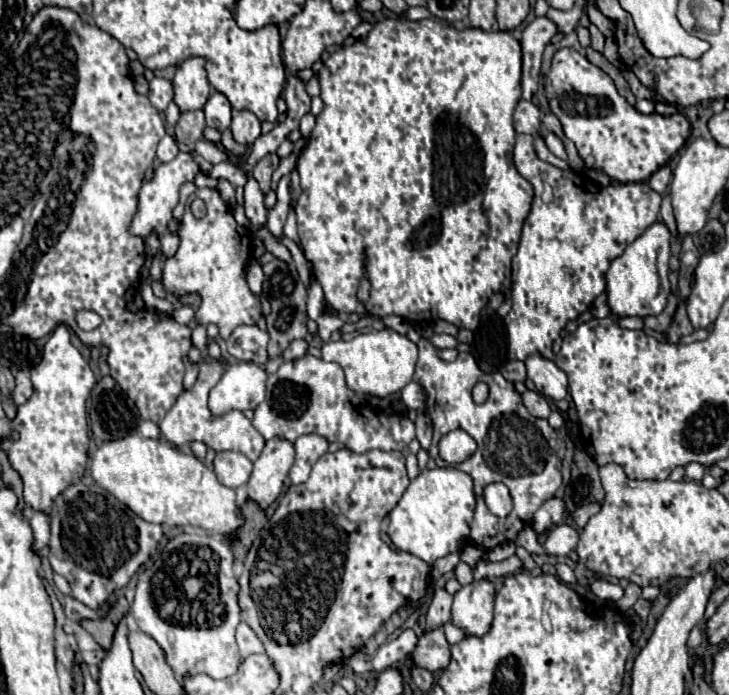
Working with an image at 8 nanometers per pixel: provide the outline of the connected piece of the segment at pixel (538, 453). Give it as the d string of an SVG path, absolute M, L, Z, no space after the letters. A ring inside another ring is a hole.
M420 338L418 350L420 350L420 358L418 358L414 382L418 382L426 390L426 414L430 416L434 426L434 440L432 440L432 446L428 448L430 458L434 458L438 466L448 466L438 456L438 438L456 428L470 432L470 436L478 442L478 450L468 460L456 466L458 470L464 470L466 474L472 476L474 492L478 500L476 508L482 508L482 510L474 510L470 538L480 550L486 550L486 552L500 544L514 542L516 534L532 522L534 512L548 498L552 498L562 484L560 466L562 466L562 456L566 452L564 436L562 432L554 430L546 420L534 418L526 410L522 396L514 390L512 382L508 382L500 372L492 372L492 374L482 372L470 354L460 352L454 362L444 362L438 356L438 348L428 338ZM478 380L484 380L490 386L490 398L480 406L472 402L472 394L470 394L472 386ZM492 482L502 482L510 490L514 508L512 508L512 514L508 514L508 518L496 518L490 510L486 510L482 490Z

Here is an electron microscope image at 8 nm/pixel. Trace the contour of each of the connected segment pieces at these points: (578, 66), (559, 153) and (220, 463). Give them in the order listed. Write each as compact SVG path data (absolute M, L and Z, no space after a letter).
M572 48L556 50L550 74L544 80L544 88L550 110L558 116L564 134L576 144L584 166L602 170L614 182L646 182L658 168L670 162L670 158L690 136L690 122L686 116L640 114L616 92L616 86L608 74L590 64L586 56Z
M552 133L546 134L545 141L547 143L549 150L554 155L563 160L567 160L567 153L565 151L564 145L562 144L562 141L555 134Z
M218 452L214 458L214 472L220 484L238 488L248 482L252 474L252 462L240 452Z

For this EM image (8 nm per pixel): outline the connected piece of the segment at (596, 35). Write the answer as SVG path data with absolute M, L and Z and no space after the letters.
M591 24L591 26L588 27L588 30L591 36L591 47L595 49L596 51L599 51L602 53L602 51L604 50L604 45L605 45L604 35L593 24Z

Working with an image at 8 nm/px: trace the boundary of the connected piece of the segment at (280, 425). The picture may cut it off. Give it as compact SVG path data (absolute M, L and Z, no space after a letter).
M302 356L296 360L286 360L278 372L268 376L268 390L266 400L254 410L254 428L264 436L264 440L272 438L284 438L288 442L296 442L298 436L304 434L320 434L328 442L342 442L348 450L364 454L368 450L404 450L414 440L414 422L406 414L374 414L374 410L368 410L364 400L352 392L346 386L344 370L334 362L324 362L316 356Z

